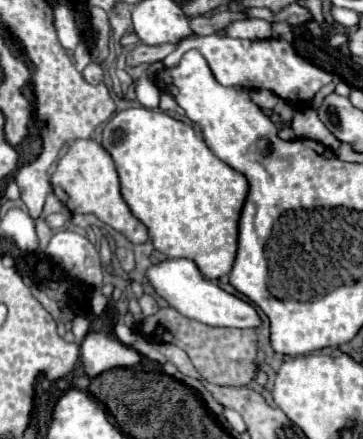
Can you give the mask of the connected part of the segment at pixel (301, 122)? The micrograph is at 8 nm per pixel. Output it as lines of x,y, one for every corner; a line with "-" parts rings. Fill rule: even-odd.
314,109
298,111
292,119
292,129
298,139
320,141
322,145
326,145
332,151
336,151
340,147
340,141
324,127
324,123
318,119
318,113

